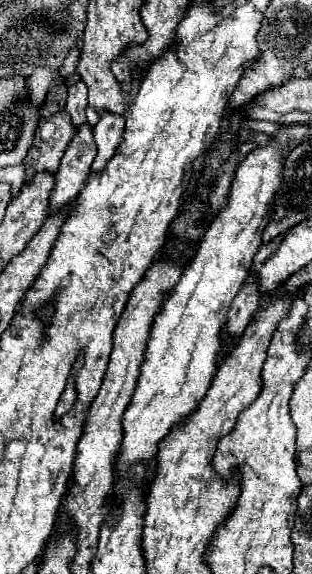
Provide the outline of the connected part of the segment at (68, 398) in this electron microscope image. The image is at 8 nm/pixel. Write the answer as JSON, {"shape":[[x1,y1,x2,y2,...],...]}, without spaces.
{"shape":[[70,377,70,385,68,385,68,387,66,387,66,391,62,393,62,399,60,399,58,407,56,407,56,415,58,415,58,417,62,417,62,413,66,413,66,411,74,405,76,391,74,391,74,383,72,383,72,379,74,379,74,377]]}

